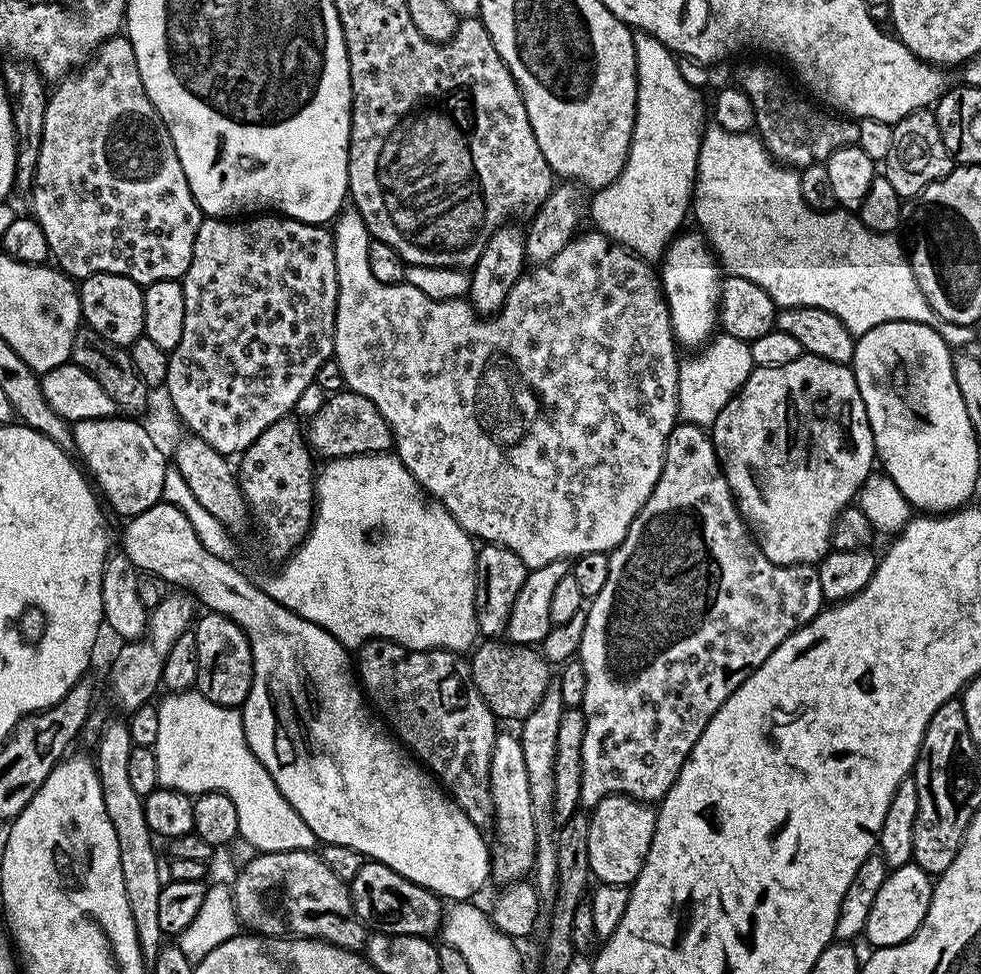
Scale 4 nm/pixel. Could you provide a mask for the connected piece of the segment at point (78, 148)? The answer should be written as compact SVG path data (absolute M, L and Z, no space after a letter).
M127 35L112 36L96 49L91 61L83 65L82 70L73 70L51 89L46 106L46 122L42 126L42 146L38 150L38 166L36 176L30 189L32 195L31 215L42 226L42 234L46 234L48 251L55 267L79 282L94 274L122 274L135 284L147 286L159 280L180 280L192 261L194 254L194 238L198 234L198 226L202 219L200 208L196 205L194 194L190 194L190 186L186 182L186 174L182 170L182 162L178 162L178 150L174 150L174 142L158 114L158 110L150 102L146 94L146 86L142 86L142 74L138 74L138 58L134 58L134 46Z

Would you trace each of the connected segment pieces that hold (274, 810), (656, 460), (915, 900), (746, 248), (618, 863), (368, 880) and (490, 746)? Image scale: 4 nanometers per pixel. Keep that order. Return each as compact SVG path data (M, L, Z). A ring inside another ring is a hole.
M189 690L187 692L168 692L161 704L155 705L158 714L158 738L154 751L158 758L158 782L162 788L173 788L184 792L193 798L203 792L221 792L234 802L234 810L238 810L239 839L245 840L257 853L261 852L302 852L317 847L316 835L302 822L302 818L282 798L274 778L254 758L250 746L246 742L244 733L244 718L240 708L227 708L218 706L218 702L210 702L200 692Z
M355 210L341 211L334 221L334 227L331 229L332 245L334 246L334 266L338 270L338 302L336 303L336 329L334 330L334 350L332 354L334 365L336 364L341 378L344 379L343 387L347 391L357 392L366 398L370 398L374 402L374 406L378 406L382 418L386 418L386 422L392 431L395 455L399 456L401 462L406 466L406 470L410 470L410 474L420 483L421 488L433 501L443 504L445 510L468 531L469 536L477 541L501 544L506 546L506 550L514 550L514 554L518 554L518 558L522 558L522 562L529 570L538 566L546 566L547 563L554 562L556 559L575 558L587 552L611 553L612 549L618 547L622 542L622 538L626 538L634 518L640 513L640 508L646 506L646 498L650 498L650 494L662 474L664 455L667 450L667 438L672 428L678 423L678 374L680 373L682 360L681 357L676 357L678 341L672 332L672 319L668 309L668 299L664 296L659 275L654 271L653 265L649 261L643 260L641 256L637 256L636 253L623 248L621 244L615 244L603 232L599 230L591 231L586 233L585 236L583 234L577 235L565 248L558 250L558 254L554 254L554 258L550 258L545 264L535 265L531 271L521 276L520 281L510 290L510 294L500 311L485 318L468 303L467 299L435 300L426 294L422 294L422 290L410 286L407 282L398 284L378 282L378 278L374 278L374 274L370 274L370 258L368 257L370 237L368 228L359 212Z
M913 862L889 871L886 882L882 882L878 894L874 897L874 906L870 906L870 918L866 918L863 939L872 943L873 949L889 948L906 942L922 926L930 910L933 877Z
M708 126L704 129L704 136L700 139L700 149L698 150L698 166L696 167L696 186L692 189L692 202L690 205L691 215L696 215L699 231L705 240L708 241L717 261L722 265L725 273L746 278L754 282L754 286L762 286L766 294L776 303L777 309L781 308L817 308L818 310L830 310L842 321L842 326L850 330L855 337L866 334L874 330L874 326L882 326L886 322L918 322L922 326L930 326L935 332L943 333L949 327L946 318L942 318L926 302L926 294L922 294L922 286L918 286L918 278L914 278L911 259L906 255L906 248L903 243L899 244L895 235L886 232L875 232L865 226L859 215L847 210L833 210L830 212L814 212L802 198L800 189L800 173L783 164L777 164L766 150L766 146L761 142L759 135L752 132L734 134L730 130L722 130L715 126Z
M607 796L591 809L590 870L601 884L631 886L638 878L646 858L650 854L650 842L654 838L657 809L651 803L636 800L632 796Z
M368 860L354 874L350 882L352 905L356 916L369 929L387 932L389 936L423 936L431 937L432 931L442 924L441 897L430 890L410 882L410 878L402 878L390 866L380 864L376 860Z
M367 640L365 644L360 645L355 653L354 668L358 673L358 679L367 699L370 701L371 707L383 717L387 727L394 733L395 739L413 757L418 758L419 763L439 781L444 791L466 814L466 818L470 818L470 822L474 822L477 826L491 825L494 820L494 813L492 811L492 795L490 794L490 754L494 750L494 738L498 731L498 721L496 715L490 710L490 706L486 706L482 694L478 694L478 690L474 686L471 663L461 653L447 652L445 648L404 648L400 644L395 644L393 640Z

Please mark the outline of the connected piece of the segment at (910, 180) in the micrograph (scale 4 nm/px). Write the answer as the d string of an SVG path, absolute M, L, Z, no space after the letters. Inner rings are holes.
M920 108L914 114L906 114L897 124L892 125L894 143L890 145L890 154L882 162L882 174L886 182L898 190L902 198L919 196L926 186L946 178L954 167L950 150L946 150L946 142L942 142L942 130L938 130L935 111Z

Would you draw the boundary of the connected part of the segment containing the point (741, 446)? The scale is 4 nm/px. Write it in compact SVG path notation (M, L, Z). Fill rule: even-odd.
M801 354L794 362L786 362L786 366L753 367L750 378L746 378L744 385L736 391L735 398L727 404L722 414L718 414L718 418L712 423L710 435L720 460L720 469L724 471L726 482L732 488L732 494L736 498L736 507L740 509L744 523L748 525L748 531L759 544L762 554L766 554L766 558L770 558L770 562L775 564L815 565L828 555L836 515L857 499L857 492L863 486L865 478L874 471L874 461L877 459L870 422L866 418L862 394L858 390L856 375L852 373L851 367L807 354Z

